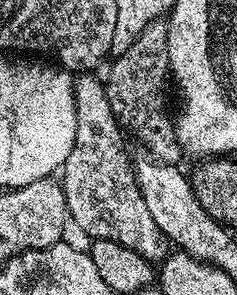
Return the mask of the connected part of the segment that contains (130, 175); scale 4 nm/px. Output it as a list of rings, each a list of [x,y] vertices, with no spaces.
[[[91,73],[74,78],[73,92],[76,105],[75,145],[68,154],[61,171],[65,204],[70,220],[88,238],[109,240],[126,245],[152,263],[164,260],[167,255],[165,234],[155,224],[138,187],[136,170],[125,151],[123,129],[117,121],[106,95],[105,84]]]

